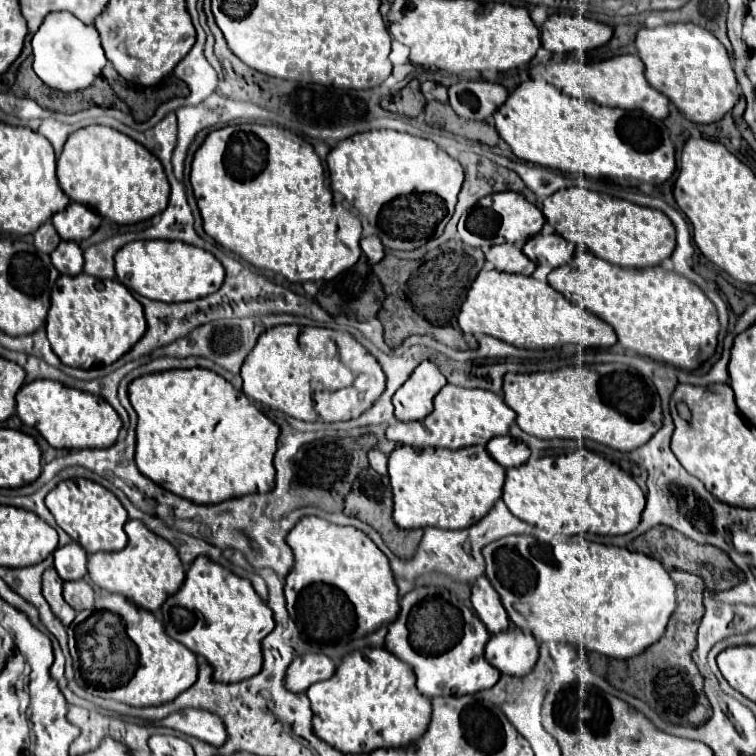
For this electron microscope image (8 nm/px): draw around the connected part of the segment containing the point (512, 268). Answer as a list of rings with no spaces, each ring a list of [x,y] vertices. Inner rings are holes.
[[[504,243],[504,245],[492,245],[486,251],[486,261],[494,265],[494,269],[498,271],[506,271],[506,273],[522,273],[522,275],[532,275],[536,265],[532,261],[528,261],[528,257],[524,257],[522,251],[518,251],[516,247]]]

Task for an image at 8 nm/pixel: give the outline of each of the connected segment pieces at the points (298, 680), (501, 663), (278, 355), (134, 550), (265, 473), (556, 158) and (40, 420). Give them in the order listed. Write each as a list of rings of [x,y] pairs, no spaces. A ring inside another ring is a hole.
[[[304,653],[294,657],[284,675],[284,687],[292,693],[306,691],[312,683],[332,677],[336,663],[324,653]]]
[[[518,627],[496,633],[486,643],[486,659],[506,675],[526,675],[538,661],[538,639]]]
[[[300,325],[266,329],[256,349],[246,357],[240,375],[244,381],[242,391],[250,399],[302,421],[326,423],[360,417],[374,405],[386,385],[380,363],[350,333]]]
[[[128,521],[124,525],[124,531],[128,535],[128,545],[122,551],[88,555],[88,575],[94,581],[96,589],[99,587],[114,595],[124,595],[138,607],[150,611],[158,621],[162,621],[158,616],[160,607],[184,583],[184,565],[180,563],[176,549],[168,541],[146,529],[140,521]]]
[[[202,367],[150,373],[130,383],[128,395],[138,413],[136,465],[156,485],[194,503],[220,503],[230,497],[268,493],[274,487],[272,457],[280,427],[218,373]]]
[[[542,79],[520,83],[514,91],[510,91],[506,103],[500,105],[492,117],[498,135],[510,145],[512,153],[518,159],[564,173],[584,173],[594,179],[608,179],[622,187],[638,187],[640,183],[662,185],[676,167],[674,145],[662,121],[640,111],[602,107],[594,101],[568,97]]]
[[[36,379],[32,383],[26,383],[18,391],[16,401],[18,417],[22,419],[22,423],[28,427],[36,427],[40,435],[56,449],[110,447],[116,443],[116,437],[122,429],[120,415],[102,397],[66,387],[58,381]]]

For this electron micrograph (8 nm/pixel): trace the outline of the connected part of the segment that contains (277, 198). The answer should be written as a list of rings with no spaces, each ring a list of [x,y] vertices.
[[[242,123],[212,131],[194,153],[190,183],[204,221],[204,231],[216,243],[258,269],[280,273],[294,283],[330,281],[350,269],[362,253],[358,251],[362,233],[360,219],[356,215],[352,217],[340,203],[334,203],[332,191],[324,187],[324,167],[314,147],[288,129]]]

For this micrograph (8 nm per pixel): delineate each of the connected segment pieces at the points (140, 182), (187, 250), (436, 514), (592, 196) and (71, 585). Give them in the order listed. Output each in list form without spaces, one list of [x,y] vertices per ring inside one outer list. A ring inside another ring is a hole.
[[[88,125],[72,133],[56,161],[56,175],[72,201],[88,205],[94,213],[118,225],[152,219],[168,205],[170,183],[160,161],[140,143],[106,125]]]
[[[164,239],[134,241],[124,245],[116,253],[114,261],[116,261],[116,279],[122,285],[126,285],[130,291],[136,291],[142,297],[164,303],[200,299],[204,295],[218,291],[224,281],[224,267],[212,253],[182,241],[164,241]]]
[[[398,445],[390,455],[388,455],[388,475],[390,475],[390,485],[392,485],[392,493],[394,493],[394,521],[398,527],[402,529],[416,529],[416,527],[440,527],[440,529],[464,529],[470,527],[474,523],[478,523],[494,505],[496,499],[500,499],[502,493],[502,485],[506,479],[506,469],[502,465],[496,465],[496,461],[492,461],[490,453],[486,451],[486,447],[482,445],[472,445],[472,447],[464,447],[464,449],[440,449],[440,447],[410,447],[410,445]]]
[[[582,187],[560,189],[542,203],[546,221],[566,241],[586,245],[596,257],[620,267],[654,267],[672,255],[676,233],[664,213]]]
[[[78,579],[78,581],[68,581],[64,583],[64,601],[74,609],[74,611],[84,611],[92,609],[94,605],[94,589],[88,581]]]

